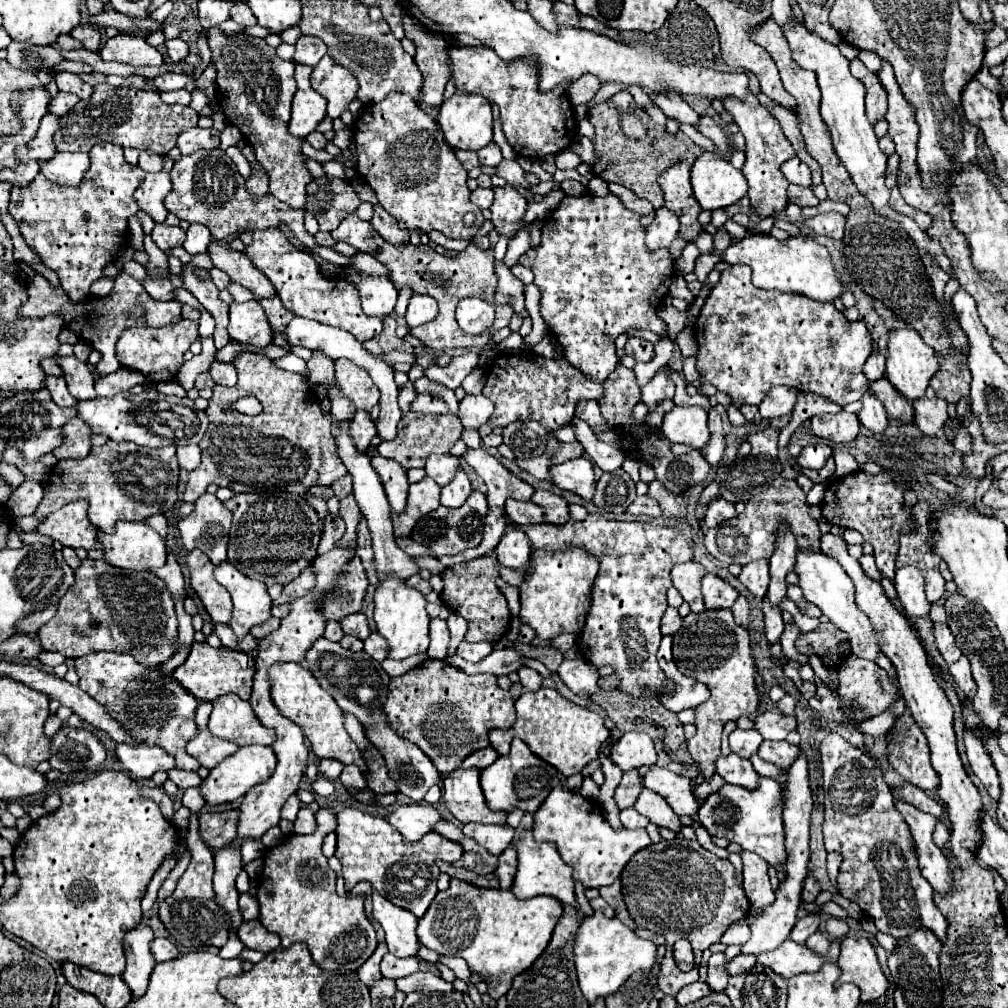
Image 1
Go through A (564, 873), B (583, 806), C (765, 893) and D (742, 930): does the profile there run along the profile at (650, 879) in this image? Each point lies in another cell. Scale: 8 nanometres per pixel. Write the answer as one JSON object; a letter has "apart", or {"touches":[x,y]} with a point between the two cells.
{"A":"apart","B":{"touches":[632,856]},"C":{"touches":[746,896]},"D":{"touches":[729,926]}}

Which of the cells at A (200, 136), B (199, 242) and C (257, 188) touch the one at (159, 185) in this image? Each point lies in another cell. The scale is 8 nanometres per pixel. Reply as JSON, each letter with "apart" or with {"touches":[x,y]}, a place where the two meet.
{"A":"apart","B":"apart","C":"apart"}

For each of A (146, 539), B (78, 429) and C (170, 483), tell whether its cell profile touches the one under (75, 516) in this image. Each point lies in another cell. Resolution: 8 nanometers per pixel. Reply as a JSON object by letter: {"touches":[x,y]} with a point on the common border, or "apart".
{"A":{"touches":[98,540]},"B":"apart","C":{"touches":[87,513]}}

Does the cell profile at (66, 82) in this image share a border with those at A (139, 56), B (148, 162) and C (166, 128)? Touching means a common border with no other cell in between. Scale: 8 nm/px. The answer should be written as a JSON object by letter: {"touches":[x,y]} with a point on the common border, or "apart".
{"A":"apart","B":"apart","C":{"touches":[90,96]}}

